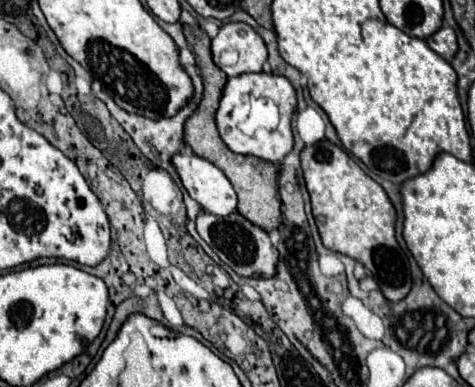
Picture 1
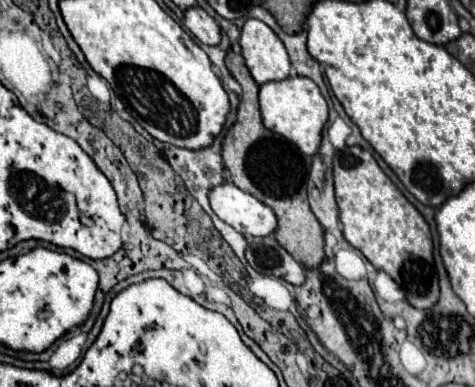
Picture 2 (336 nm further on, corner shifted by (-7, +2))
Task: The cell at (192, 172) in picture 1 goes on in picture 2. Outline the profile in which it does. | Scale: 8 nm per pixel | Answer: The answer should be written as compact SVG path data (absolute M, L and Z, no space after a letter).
M224 182L210 192L212 210L234 230L244 236L272 236L278 228L276 214L272 208L262 204L252 194L246 194L232 182Z

